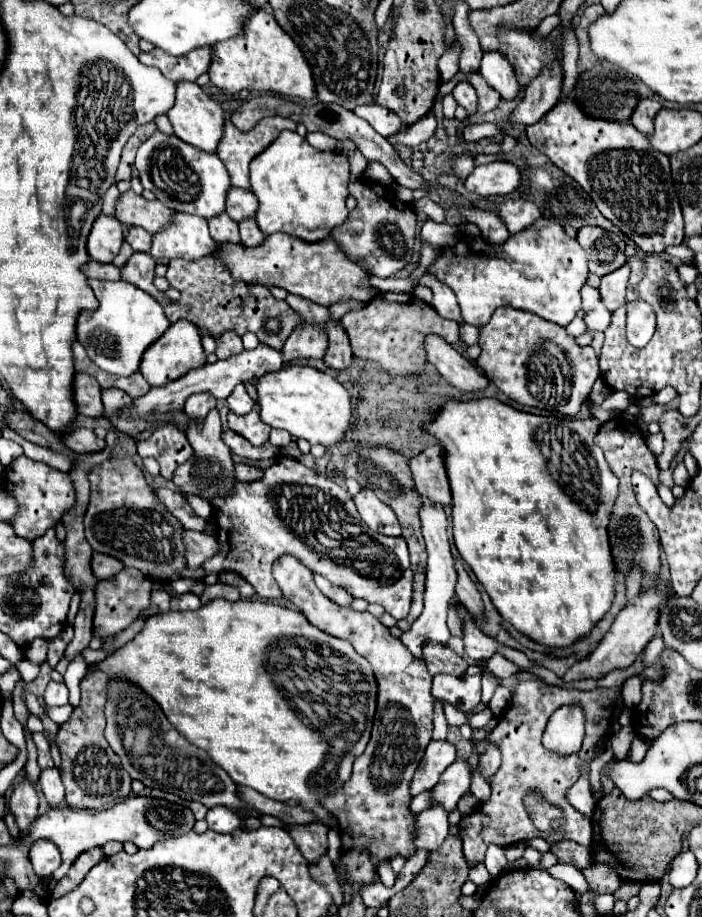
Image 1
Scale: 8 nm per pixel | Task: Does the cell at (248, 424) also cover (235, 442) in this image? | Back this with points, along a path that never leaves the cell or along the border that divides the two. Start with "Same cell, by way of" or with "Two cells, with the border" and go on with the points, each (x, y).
Two cells, with the border (229, 429), (245, 437), (254, 446), (261, 446), (269, 442)

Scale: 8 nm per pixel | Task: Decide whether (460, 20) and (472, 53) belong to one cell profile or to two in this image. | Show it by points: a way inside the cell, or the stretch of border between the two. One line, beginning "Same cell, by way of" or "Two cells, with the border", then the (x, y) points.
Same cell, by way of (467, 37)

